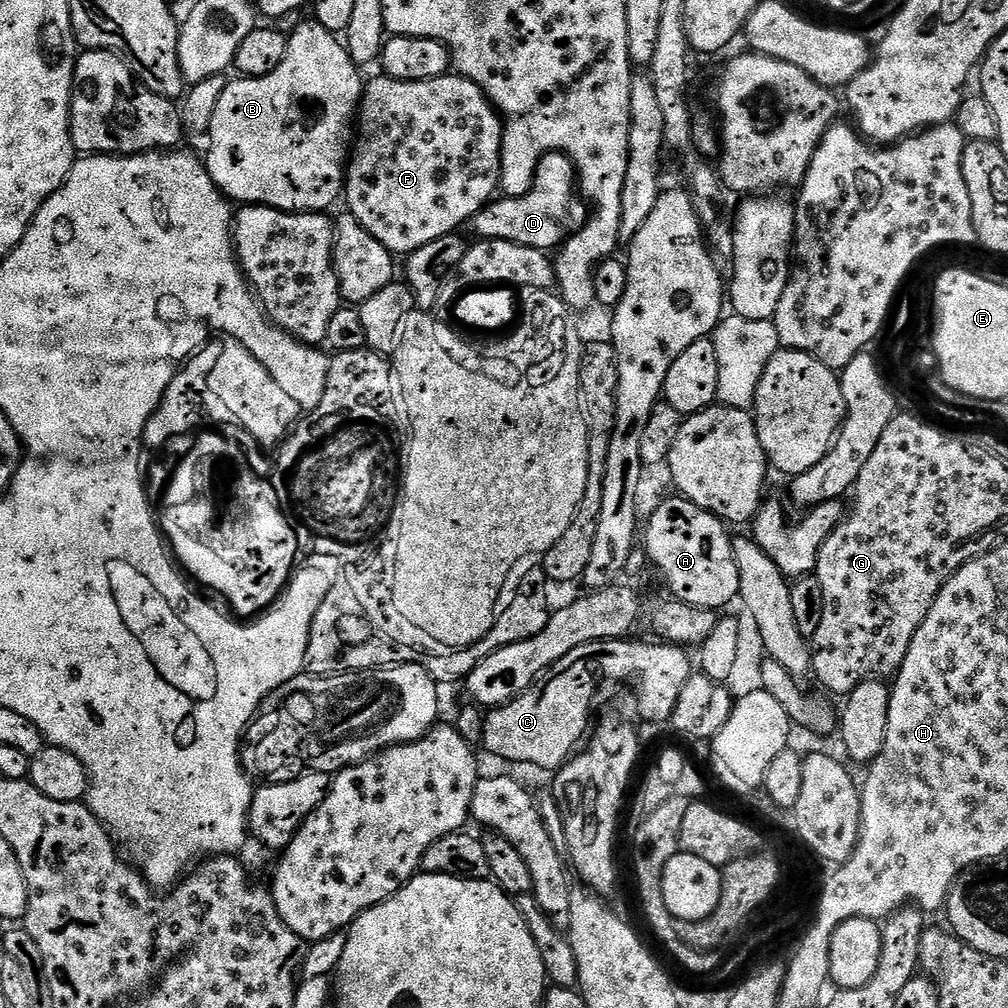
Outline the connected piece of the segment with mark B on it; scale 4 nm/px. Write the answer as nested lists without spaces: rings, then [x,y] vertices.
[[[308,18],[305,24],[297,26],[288,36],[286,46],[286,58],[282,58],[282,63],[278,65],[278,70],[266,74],[262,78],[233,79],[222,90],[222,98],[218,98],[218,106],[214,110],[214,118],[210,122],[206,133],[208,140],[208,156],[206,155],[206,167],[210,178],[219,186],[221,192],[228,197],[229,201],[235,202],[240,206],[250,204],[265,204],[268,208],[277,208],[283,212],[323,212],[329,211],[335,200],[341,199],[344,191],[344,174],[346,165],[350,159],[350,145],[354,140],[354,121],[358,116],[360,97],[362,95],[362,79],[360,80],[361,69],[350,58],[347,47],[338,41],[337,33],[326,30],[326,26],[317,24],[315,19]]]

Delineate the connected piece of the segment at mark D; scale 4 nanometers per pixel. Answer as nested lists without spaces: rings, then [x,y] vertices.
[[[551,152],[538,162],[536,177],[527,194],[493,199],[478,215],[472,217],[470,228],[482,240],[505,240],[551,253],[563,245],[560,243],[571,232],[579,233],[589,223],[589,205],[577,195],[577,188],[578,177],[571,158],[560,152]]]

